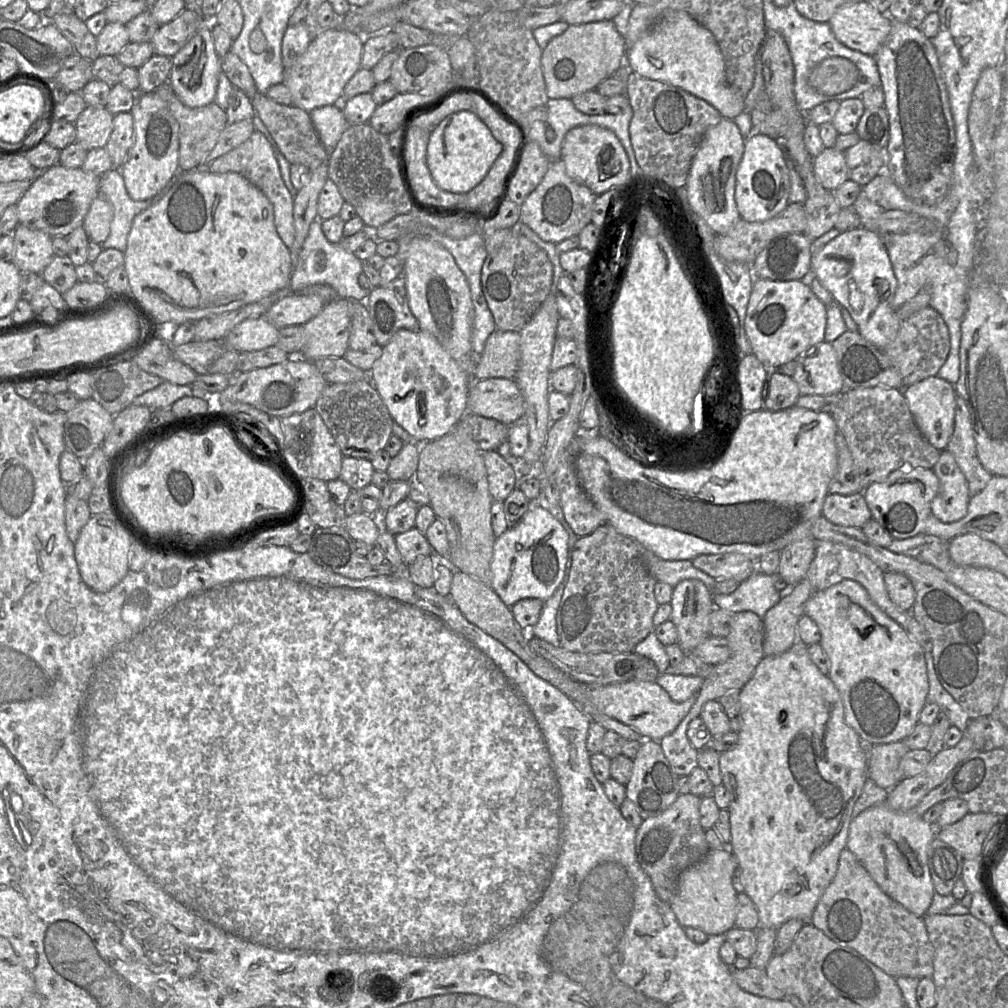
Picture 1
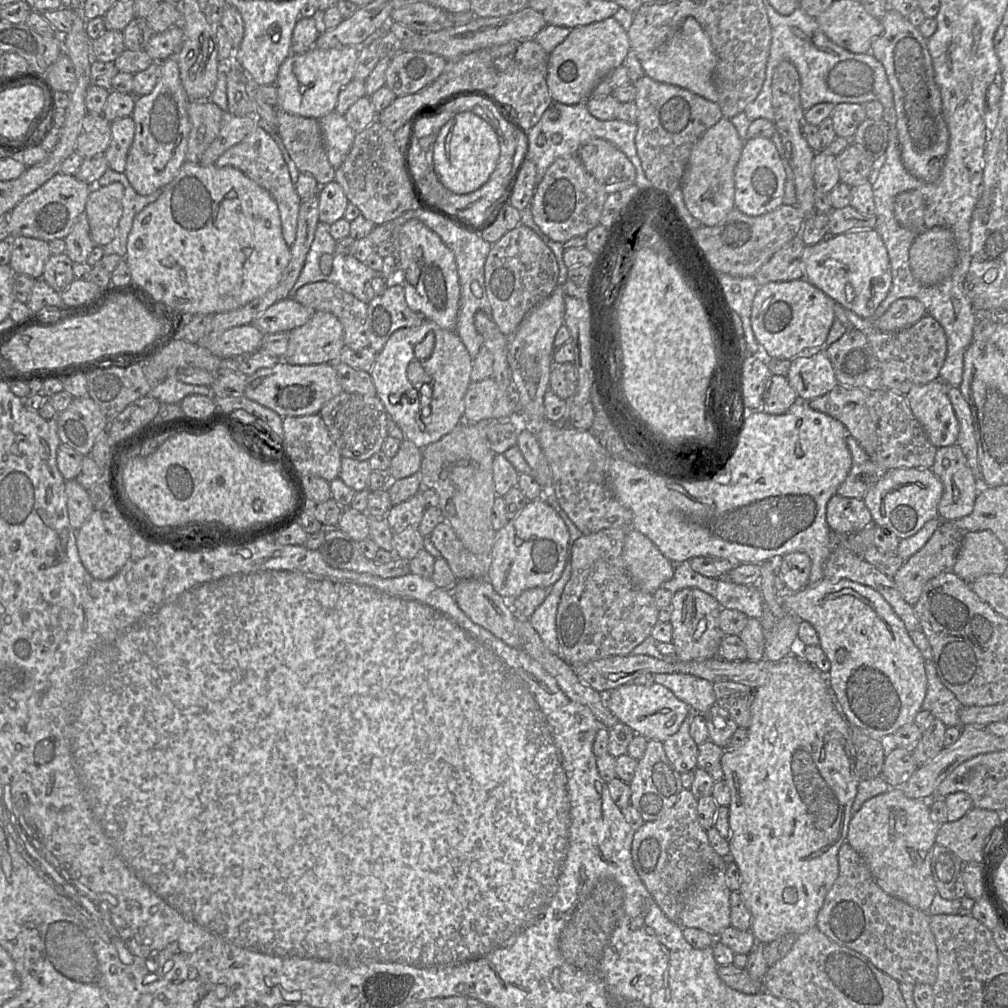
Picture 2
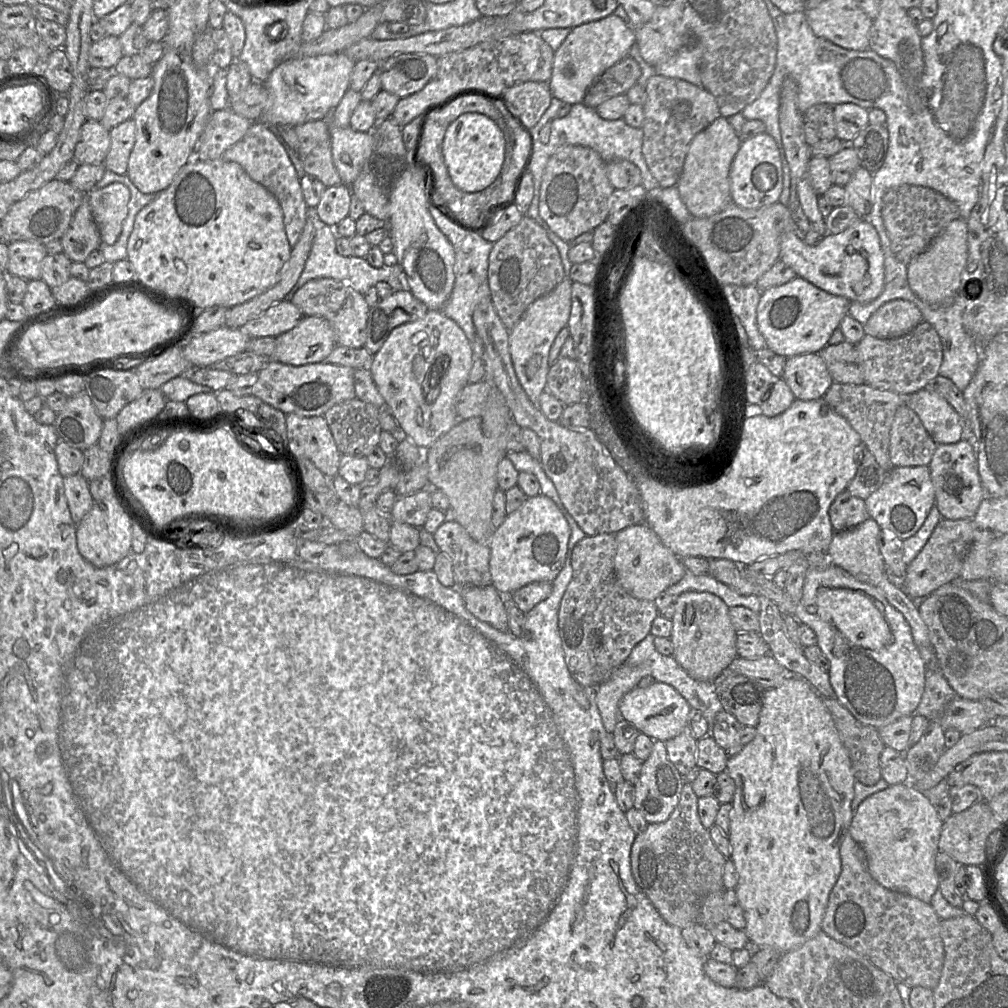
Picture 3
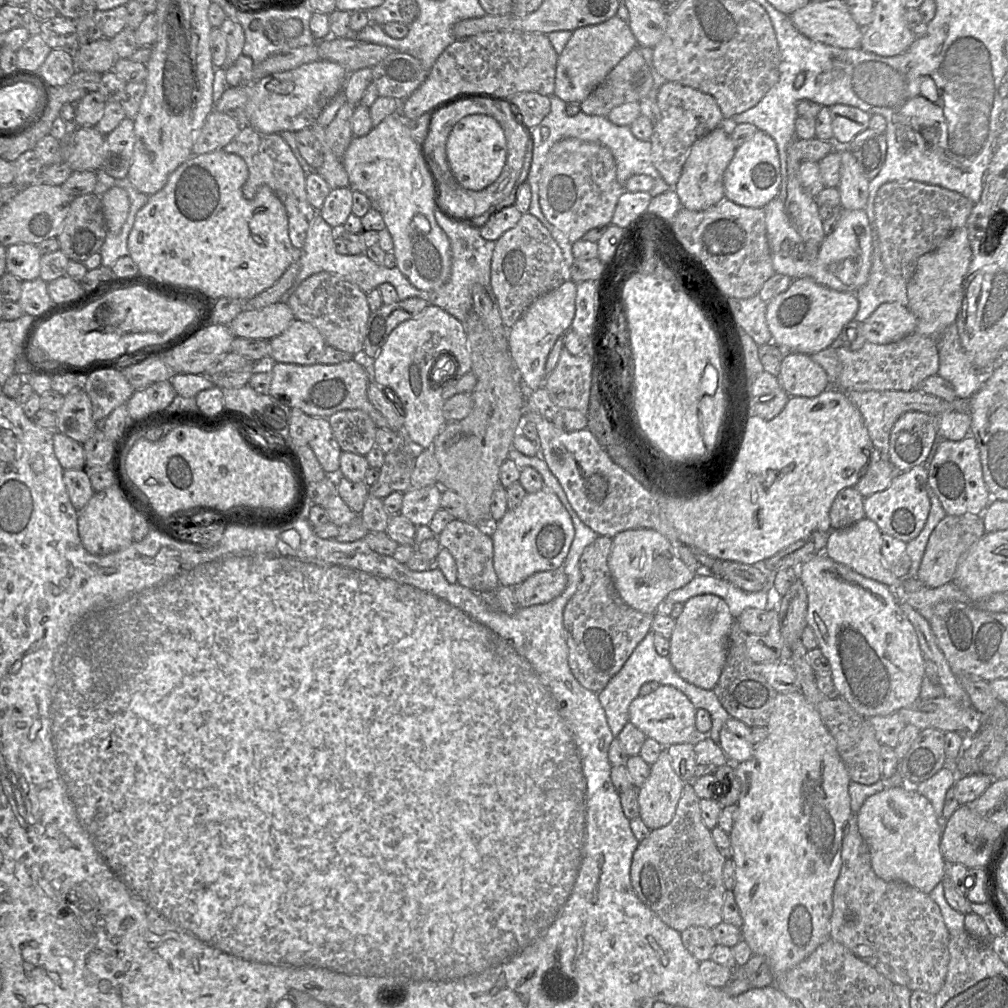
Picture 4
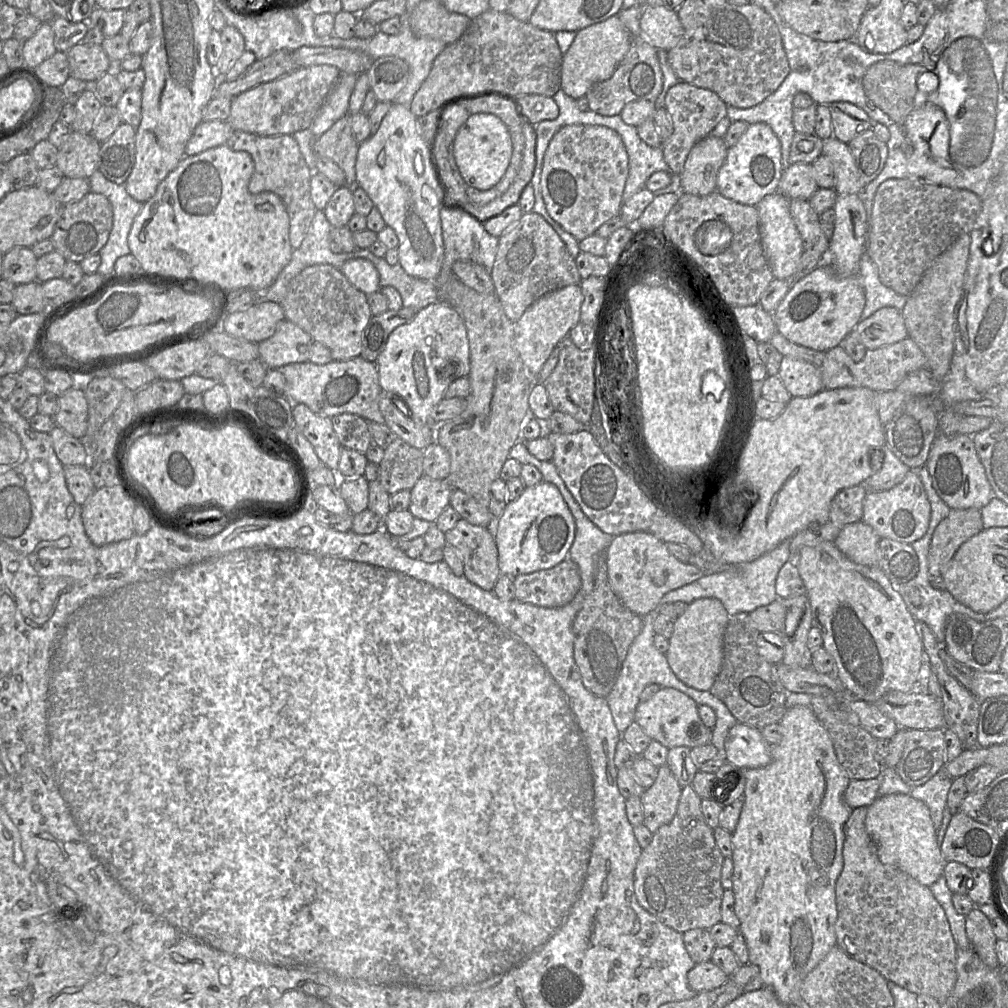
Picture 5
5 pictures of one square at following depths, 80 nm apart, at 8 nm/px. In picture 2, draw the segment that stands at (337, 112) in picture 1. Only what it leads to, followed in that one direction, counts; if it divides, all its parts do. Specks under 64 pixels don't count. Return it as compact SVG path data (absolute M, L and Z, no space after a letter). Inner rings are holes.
M332 111L319 119L330 164L336 169L348 154L356 132L349 126L344 115Z

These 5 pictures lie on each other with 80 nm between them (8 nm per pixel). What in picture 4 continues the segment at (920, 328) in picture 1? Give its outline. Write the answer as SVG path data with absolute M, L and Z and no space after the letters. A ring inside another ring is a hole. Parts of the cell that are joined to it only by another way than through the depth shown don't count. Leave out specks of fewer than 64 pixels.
M917 332L888 344L865 342L856 351L850 351L842 345L836 349L836 353L841 362L841 372L832 387L843 391L911 391L915 390L919 383L928 376L937 374L939 368L939 354L935 338Z

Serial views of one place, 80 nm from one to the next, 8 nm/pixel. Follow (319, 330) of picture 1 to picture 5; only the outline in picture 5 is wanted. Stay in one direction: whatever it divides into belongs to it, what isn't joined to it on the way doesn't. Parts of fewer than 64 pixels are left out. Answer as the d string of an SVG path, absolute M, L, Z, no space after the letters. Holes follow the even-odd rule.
M284 319L271 337L258 344L259 359L268 369L309 362L309 348L313 342L308 333Z

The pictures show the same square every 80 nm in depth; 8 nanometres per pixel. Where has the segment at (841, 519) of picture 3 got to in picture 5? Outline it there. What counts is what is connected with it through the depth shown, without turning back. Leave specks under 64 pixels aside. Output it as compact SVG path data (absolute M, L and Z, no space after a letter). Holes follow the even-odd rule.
M861 484L839 491L831 501L829 519L842 526L862 520L863 501L867 493Z

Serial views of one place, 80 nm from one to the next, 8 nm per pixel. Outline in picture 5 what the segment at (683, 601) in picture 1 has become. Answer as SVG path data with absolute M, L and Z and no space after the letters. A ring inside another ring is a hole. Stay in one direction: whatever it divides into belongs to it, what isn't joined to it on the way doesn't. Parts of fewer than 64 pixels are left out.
M704 597L688 604L687 609L674 623L665 653L672 671L687 686L700 691L709 691L723 663L724 633L729 615L717 598Z

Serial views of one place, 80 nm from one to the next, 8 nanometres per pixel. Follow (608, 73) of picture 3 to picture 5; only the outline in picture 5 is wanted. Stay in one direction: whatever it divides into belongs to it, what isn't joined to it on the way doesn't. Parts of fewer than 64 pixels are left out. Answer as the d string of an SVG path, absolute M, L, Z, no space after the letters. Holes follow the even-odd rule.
M637 2L616 15L623 22L631 35L631 45L623 60L613 74L606 80L593 85L584 96L589 103L590 111L604 116L620 115L626 104L633 101L647 100L655 103L663 88L663 73L658 57L658 49L642 38L640 19L642 3Z

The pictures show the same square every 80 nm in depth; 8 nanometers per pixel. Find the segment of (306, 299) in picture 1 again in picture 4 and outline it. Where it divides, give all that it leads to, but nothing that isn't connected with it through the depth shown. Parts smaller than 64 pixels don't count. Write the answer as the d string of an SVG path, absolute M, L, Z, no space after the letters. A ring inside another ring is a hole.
M285 301L268 305L257 310L243 310L228 325L234 337L266 339L280 335L294 315Z

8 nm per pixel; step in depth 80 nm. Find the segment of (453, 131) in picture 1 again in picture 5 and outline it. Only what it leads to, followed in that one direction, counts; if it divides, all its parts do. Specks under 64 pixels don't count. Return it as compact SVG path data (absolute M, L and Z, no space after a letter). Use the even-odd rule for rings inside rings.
M492 113L471 115L458 130L453 154L464 181L479 190L488 190L504 176L512 157L513 144L506 124Z

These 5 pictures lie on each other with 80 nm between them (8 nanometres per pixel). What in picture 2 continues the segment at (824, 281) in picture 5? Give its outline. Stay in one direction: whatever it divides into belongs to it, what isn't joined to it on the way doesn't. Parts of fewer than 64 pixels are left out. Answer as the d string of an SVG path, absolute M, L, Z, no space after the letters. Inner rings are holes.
M806 278L769 282L760 286L752 305L751 325L767 353L777 359L792 359L805 349L821 346L835 319L835 301Z

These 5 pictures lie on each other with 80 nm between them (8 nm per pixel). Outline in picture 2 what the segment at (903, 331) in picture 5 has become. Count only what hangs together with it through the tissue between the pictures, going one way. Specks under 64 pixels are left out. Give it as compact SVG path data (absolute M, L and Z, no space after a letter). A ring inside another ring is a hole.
M900 298L882 316L873 320L873 328L882 332L902 330L915 324L926 314L926 308L919 300Z

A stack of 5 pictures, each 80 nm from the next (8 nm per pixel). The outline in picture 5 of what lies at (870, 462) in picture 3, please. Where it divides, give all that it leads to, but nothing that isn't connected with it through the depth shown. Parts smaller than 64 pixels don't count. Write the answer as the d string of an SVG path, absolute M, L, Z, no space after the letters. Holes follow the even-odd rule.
M887 444L877 447L883 453L880 469L861 483L867 492L889 490L903 481L911 470L889 450Z

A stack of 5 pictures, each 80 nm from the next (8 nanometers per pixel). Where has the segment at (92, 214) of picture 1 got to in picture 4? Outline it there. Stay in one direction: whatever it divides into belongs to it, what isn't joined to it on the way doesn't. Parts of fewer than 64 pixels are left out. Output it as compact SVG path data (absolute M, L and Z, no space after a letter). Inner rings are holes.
M112 187L101 196L101 204L107 232L119 233L130 210L130 198L127 191L121 187Z

